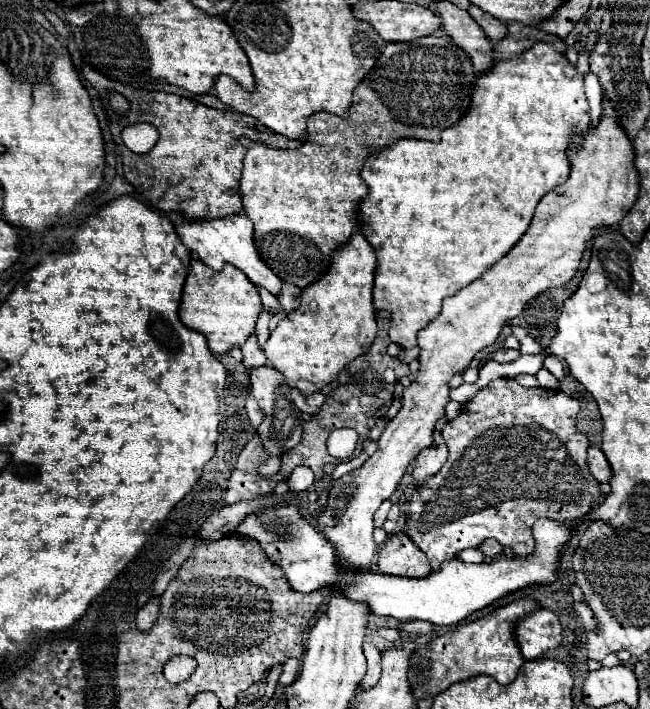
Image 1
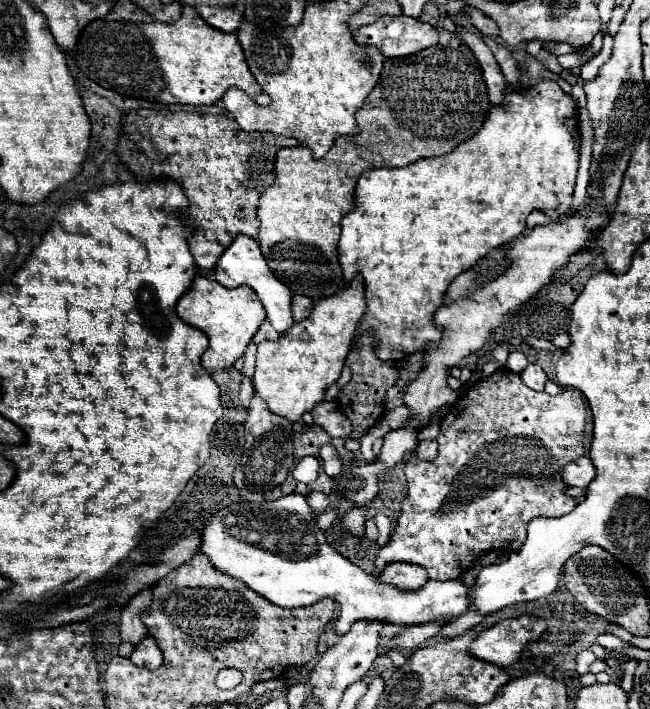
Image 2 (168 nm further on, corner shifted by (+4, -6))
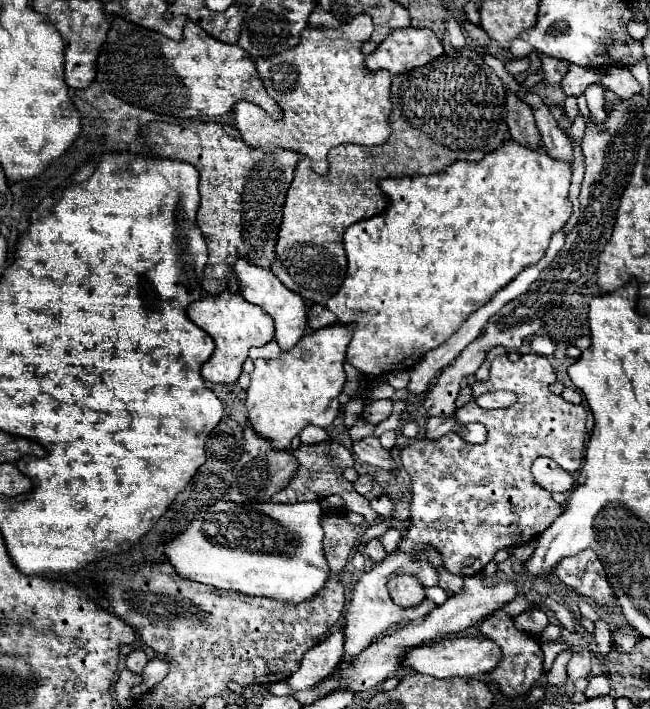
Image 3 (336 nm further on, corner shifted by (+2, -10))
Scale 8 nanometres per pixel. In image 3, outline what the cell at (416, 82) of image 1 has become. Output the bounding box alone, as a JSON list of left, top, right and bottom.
[271,50,509,304]

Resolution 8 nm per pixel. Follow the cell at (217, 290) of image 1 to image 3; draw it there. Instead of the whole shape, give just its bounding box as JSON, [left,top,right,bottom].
[187,292,275,384]

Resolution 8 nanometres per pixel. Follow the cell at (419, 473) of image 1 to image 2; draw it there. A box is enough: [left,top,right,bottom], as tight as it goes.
[415,440,437,460]

